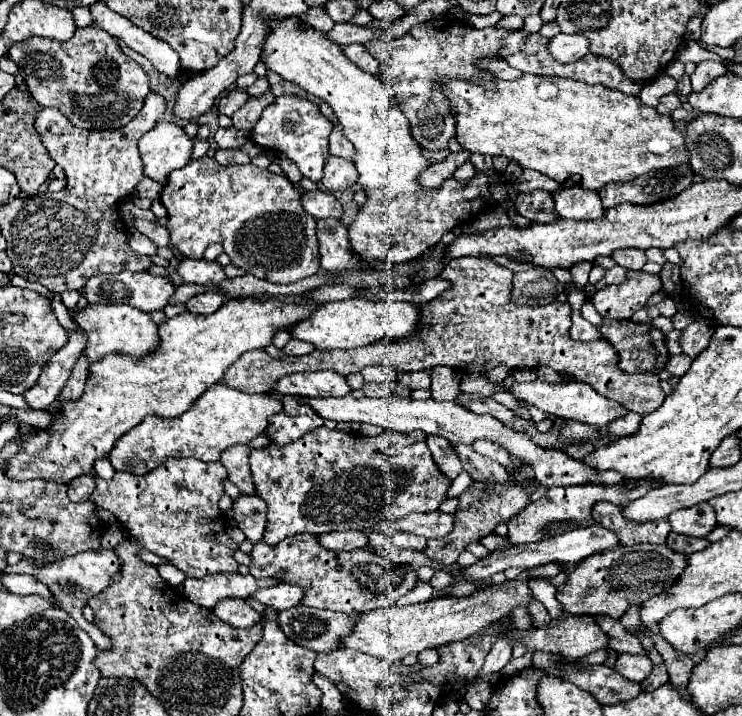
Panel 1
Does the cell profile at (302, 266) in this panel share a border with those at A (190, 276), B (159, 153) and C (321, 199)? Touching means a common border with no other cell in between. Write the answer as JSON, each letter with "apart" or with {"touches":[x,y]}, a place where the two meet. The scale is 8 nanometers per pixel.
{"A":{"touches":[193,258]},"B":{"touches":[177,169]},"C":{"touches":[305,209]}}

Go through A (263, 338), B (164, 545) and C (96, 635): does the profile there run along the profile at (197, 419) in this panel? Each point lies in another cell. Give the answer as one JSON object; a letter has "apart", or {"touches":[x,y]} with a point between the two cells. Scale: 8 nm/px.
{"A":{"touches":[162,417]},"B":{"touches":[162,462]},"C":"apart"}

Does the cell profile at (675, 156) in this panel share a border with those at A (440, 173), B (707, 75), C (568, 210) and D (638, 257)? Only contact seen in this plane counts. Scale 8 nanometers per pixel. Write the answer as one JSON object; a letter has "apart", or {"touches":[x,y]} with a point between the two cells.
{"A":{"touches":[467,149]},"B":"apart","C":{"touches":[586,188]},"D":"apart"}

